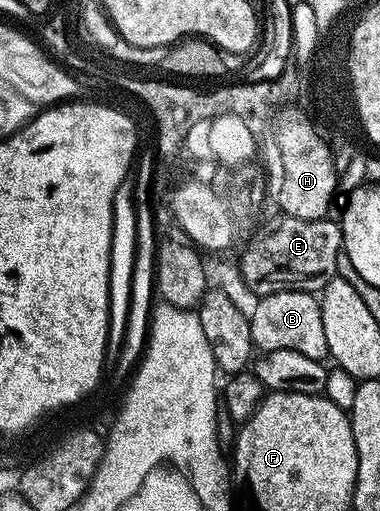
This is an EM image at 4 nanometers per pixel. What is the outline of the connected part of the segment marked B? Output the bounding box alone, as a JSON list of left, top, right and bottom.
[250,292,329,362]

